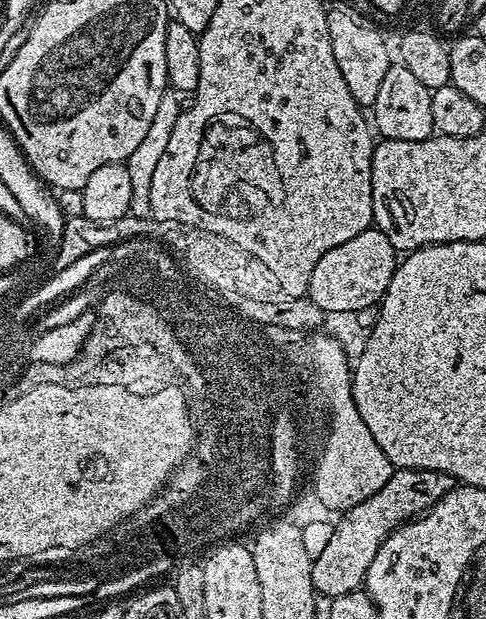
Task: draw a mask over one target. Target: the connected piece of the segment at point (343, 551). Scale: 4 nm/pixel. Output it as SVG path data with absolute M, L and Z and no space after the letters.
M401 468L393 471L390 482L386 482L378 494L341 513L330 538L324 541L322 554L318 554L312 561L312 587L321 597L327 598L350 594L359 589L367 581L374 554L378 554L382 542L386 542L389 534L401 524L407 524L409 520L431 510L453 487L452 476L438 470Z

